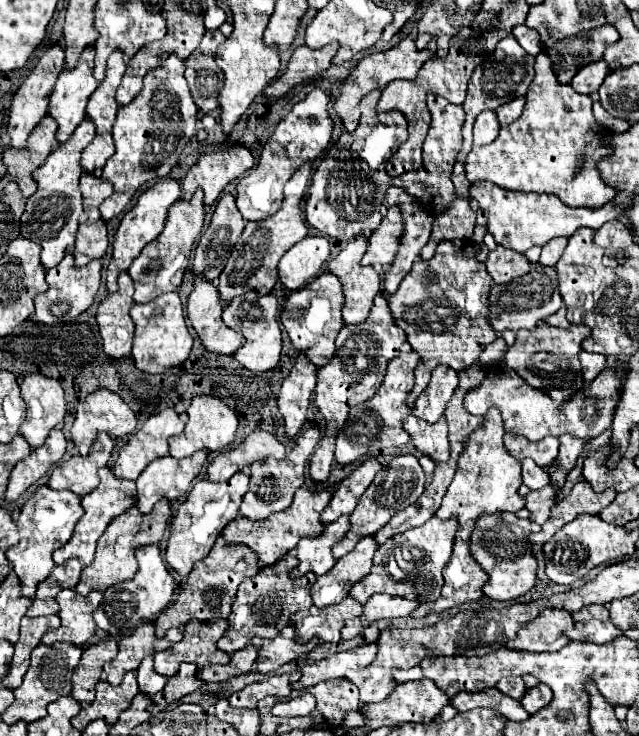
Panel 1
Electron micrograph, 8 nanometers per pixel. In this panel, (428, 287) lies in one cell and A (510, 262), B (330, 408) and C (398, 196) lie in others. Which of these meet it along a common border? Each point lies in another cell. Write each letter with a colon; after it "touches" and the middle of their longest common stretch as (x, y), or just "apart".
A: touches (488, 273)
B: touches (397, 322)
C: touches (404, 276)

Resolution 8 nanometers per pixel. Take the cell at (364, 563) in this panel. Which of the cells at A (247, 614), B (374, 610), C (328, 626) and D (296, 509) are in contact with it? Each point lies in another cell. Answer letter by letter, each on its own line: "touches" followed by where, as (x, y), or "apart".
A: touches (310, 591)
B: apart
C: touches (331, 604)
D: apart

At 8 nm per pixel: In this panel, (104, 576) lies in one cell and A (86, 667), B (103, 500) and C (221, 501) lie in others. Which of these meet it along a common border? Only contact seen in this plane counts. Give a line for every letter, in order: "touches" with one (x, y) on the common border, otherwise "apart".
A: apart
B: touches (104, 531)
C: touches (168, 526)

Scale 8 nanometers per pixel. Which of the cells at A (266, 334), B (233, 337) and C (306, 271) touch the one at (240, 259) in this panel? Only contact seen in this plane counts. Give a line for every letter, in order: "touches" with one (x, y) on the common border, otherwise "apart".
A: touches (249, 290)
B: touches (219, 293)
C: touches (285, 252)

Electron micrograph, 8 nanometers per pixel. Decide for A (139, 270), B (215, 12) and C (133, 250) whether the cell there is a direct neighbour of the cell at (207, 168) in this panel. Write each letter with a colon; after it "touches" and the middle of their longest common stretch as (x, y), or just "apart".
A: touches (194, 193)
B: apart
C: touches (181, 189)

